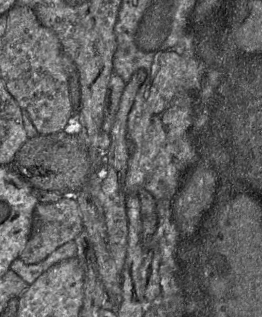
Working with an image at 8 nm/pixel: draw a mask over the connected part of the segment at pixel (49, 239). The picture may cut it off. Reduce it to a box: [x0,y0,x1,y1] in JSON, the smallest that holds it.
[19,196,82,265]

